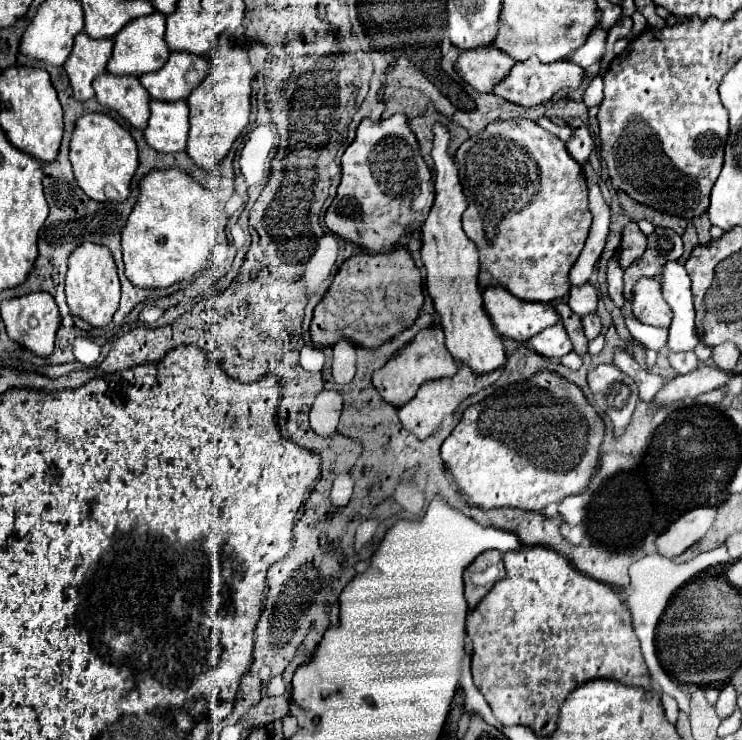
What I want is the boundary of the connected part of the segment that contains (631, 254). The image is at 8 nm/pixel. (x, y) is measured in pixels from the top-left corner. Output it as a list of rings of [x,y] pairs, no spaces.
[[[629,222],[623,228],[623,236],[621,236],[621,256],[619,256],[619,266],[621,268],[629,268],[633,264],[633,260],[637,260],[647,246],[647,238],[645,234],[639,230],[639,226],[635,222]]]

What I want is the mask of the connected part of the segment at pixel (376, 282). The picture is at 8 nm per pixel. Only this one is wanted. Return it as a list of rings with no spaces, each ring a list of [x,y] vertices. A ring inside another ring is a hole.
[[[399,248],[387,254],[375,254],[375,256],[357,254],[345,260],[345,264],[341,264],[339,274],[333,280],[333,286],[327,290],[325,298],[315,306],[315,316],[311,322],[311,340],[315,346],[323,346],[323,348],[335,346],[343,338],[363,348],[379,348],[383,342],[411,328],[421,306],[423,306],[421,272],[415,268],[415,262],[409,250]]]

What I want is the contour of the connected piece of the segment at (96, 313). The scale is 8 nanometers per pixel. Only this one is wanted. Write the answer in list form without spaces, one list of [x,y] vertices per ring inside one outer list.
[[[91,242],[77,246],[69,256],[65,294],[67,294],[67,304],[75,316],[87,320],[97,328],[107,326],[119,308],[119,294],[121,294],[117,266],[113,262],[111,250]]]

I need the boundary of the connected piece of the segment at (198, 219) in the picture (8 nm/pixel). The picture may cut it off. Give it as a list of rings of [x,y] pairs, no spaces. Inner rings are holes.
[[[181,168],[149,170],[139,182],[139,196],[129,220],[123,228],[123,262],[125,276],[139,288],[167,288],[175,282],[189,280],[203,270],[209,260],[211,248],[219,242],[219,212],[221,204],[213,190],[201,186]]]

